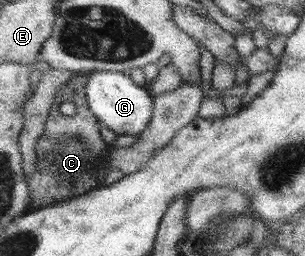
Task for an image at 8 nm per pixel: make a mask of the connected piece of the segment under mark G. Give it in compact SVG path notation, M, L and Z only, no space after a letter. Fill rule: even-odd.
M94 70L88 76L86 92L93 114L116 135L139 136L150 125L155 98L148 88L139 86L127 73Z

